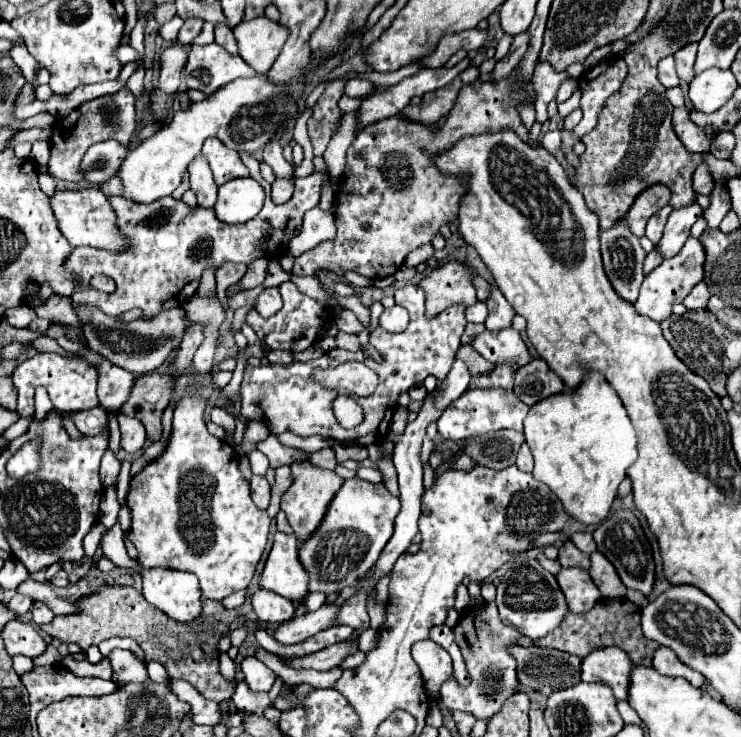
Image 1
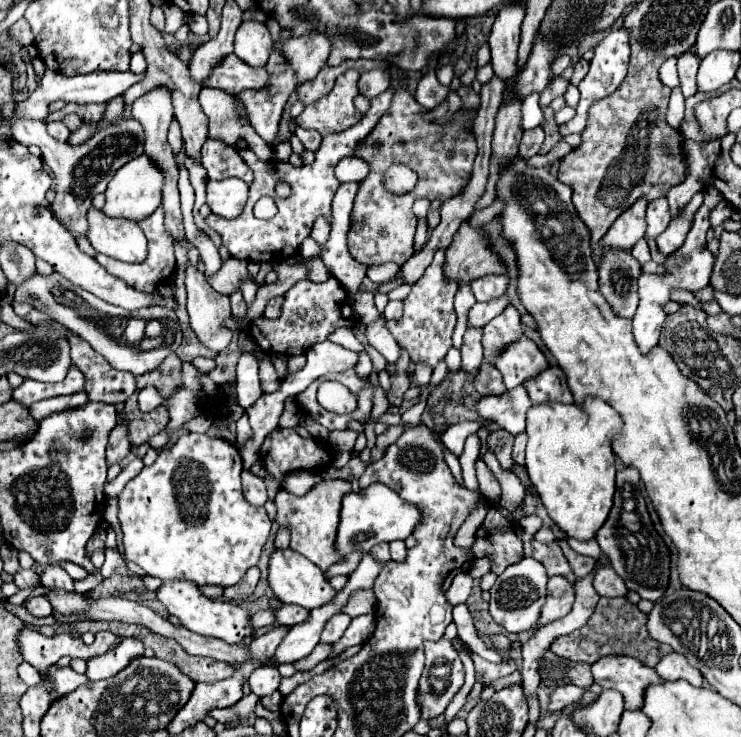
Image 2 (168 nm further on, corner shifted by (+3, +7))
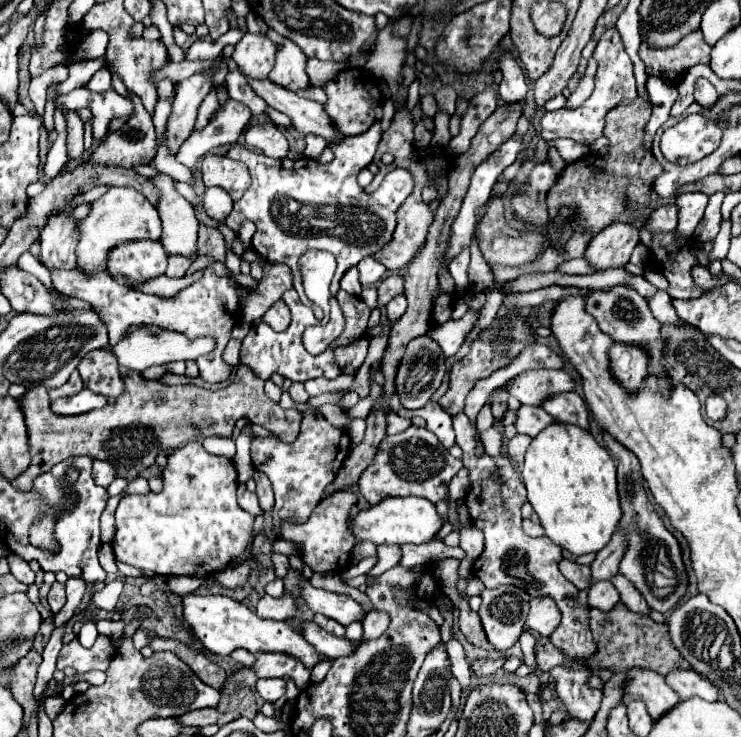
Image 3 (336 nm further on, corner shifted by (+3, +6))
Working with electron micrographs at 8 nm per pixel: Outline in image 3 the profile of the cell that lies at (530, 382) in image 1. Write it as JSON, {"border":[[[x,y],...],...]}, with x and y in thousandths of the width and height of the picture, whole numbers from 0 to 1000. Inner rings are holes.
{"border":[[[777,531],[750,533],[750,539],[740,539],[740,544],[734,544],[731,552],[750,571],[775,574],[775,577],[794,582],[794,555]]]}

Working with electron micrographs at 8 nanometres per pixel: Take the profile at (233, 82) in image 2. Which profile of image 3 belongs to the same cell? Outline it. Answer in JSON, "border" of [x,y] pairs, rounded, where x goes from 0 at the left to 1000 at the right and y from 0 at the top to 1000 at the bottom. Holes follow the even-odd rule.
{"border":[[[329,102],[335,115],[343,121],[343,126],[348,132],[354,132],[359,137],[362,145],[386,153],[394,161],[394,170],[408,180],[424,180],[437,186],[443,194],[445,191],[459,191],[464,183],[453,180],[453,175],[448,172],[448,164],[440,159],[437,145],[426,137],[410,134],[402,126],[383,121],[381,115],[372,115],[364,107],[340,107],[335,102]]]}

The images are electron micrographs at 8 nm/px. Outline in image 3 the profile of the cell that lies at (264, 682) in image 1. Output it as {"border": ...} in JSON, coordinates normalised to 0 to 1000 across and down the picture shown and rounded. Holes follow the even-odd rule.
{"border":[[[348,921],[345,938],[356,951],[375,951],[386,940],[386,924],[383,921]]]}

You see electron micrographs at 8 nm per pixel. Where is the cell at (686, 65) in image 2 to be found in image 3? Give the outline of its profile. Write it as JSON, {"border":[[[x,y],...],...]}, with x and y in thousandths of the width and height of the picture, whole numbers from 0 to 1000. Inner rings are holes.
{"border":[[[942,107],[937,115],[937,137],[942,137],[945,142],[961,142],[969,134],[969,126],[964,121],[964,115],[958,110]]]}

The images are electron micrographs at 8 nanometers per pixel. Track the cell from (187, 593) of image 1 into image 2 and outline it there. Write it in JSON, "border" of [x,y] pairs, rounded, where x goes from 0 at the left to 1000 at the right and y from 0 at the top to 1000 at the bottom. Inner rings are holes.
{"border":[[[227,787],[221,790],[213,801],[211,801],[213,814],[227,825],[227,830],[232,836],[238,836],[243,841],[243,847],[270,863],[281,863],[281,866],[294,866],[302,868],[308,874],[321,874],[335,863],[343,863],[345,855],[337,847],[337,828],[313,817],[302,817],[302,814],[286,814],[286,811],[275,811],[273,803],[267,801],[265,792],[256,792],[251,787]]]}

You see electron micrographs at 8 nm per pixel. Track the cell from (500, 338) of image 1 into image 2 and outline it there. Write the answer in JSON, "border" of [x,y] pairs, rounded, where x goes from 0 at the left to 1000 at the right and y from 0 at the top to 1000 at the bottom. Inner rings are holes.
{"border":[[[710,456],[704,461],[699,461],[688,475],[677,478],[675,486],[669,486],[669,499],[677,505],[680,521],[686,529],[726,510],[740,497],[742,497],[742,491],[737,488],[737,483]]]}

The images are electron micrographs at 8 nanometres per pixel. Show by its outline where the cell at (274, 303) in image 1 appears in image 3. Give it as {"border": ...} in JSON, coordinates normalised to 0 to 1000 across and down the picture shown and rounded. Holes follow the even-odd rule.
{"border":[[[378,406],[372,408],[372,414],[367,414],[367,419],[362,419],[362,425],[356,425],[354,436],[362,438],[372,449],[383,449],[391,441],[391,419]]]}

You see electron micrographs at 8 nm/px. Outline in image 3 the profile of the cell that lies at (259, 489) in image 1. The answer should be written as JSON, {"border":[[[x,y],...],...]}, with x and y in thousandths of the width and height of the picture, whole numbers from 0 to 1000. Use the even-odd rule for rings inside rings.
{"border":[[[329,655],[321,658],[321,685],[324,685],[327,691],[332,691],[335,696],[340,696],[340,699],[354,699],[354,696],[356,696],[354,688],[351,688],[348,672],[340,669],[340,666],[335,666]]]}

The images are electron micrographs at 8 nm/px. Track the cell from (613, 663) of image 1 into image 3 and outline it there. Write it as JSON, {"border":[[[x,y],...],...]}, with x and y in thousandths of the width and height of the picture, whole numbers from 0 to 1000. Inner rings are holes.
{"border":[[[848,908],[848,929],[842,929],[842,954],[869,951],[874,967],[885,978],[907,962],[918,946],[899,929],[896,919],[877,908]]]}

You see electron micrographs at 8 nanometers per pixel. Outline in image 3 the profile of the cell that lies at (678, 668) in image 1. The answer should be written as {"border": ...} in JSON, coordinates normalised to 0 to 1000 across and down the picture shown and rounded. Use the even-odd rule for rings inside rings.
{"border":[[[910,908],[899,916],[899,927],[918,943],[918,948],[942,943],[953,951],[969,951],[969,935],[934,908]]]}

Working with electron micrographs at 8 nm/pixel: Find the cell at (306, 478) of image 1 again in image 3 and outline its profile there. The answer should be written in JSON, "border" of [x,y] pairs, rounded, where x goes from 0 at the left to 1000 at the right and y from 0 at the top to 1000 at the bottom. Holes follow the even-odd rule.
{"border":[[[470,664],[464,669],[448,669],[448,674],[437,674],[432,685],[421,693],[421,701],[405,712],[383,712],[383,723],[378,723],[381,731],[394,734],[405,748],[405,758],[421,772],[421,775],[453,775],[459,777],[467,772],[472,761],[472,748],[478,742],[478,729],[472,726],[467,715],[467,701],[472,696],[472,688],[480,682],[480,672]]]}

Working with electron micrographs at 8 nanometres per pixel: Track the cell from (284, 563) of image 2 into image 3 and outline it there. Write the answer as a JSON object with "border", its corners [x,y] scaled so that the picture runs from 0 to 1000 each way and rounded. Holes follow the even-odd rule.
{"border":[[[410,780],[402,788],[402,799],[405,799],[408,815],[421,829],[445,837],[445,840],[462,845],[464,851],[472,848],[480,840],[491,840],[491,829],[486,826],[486,821],[475,810],[445,805],[445,802],[437,802],[437,799],[426,799],[426,796],[418,794],[418,788]]]}

